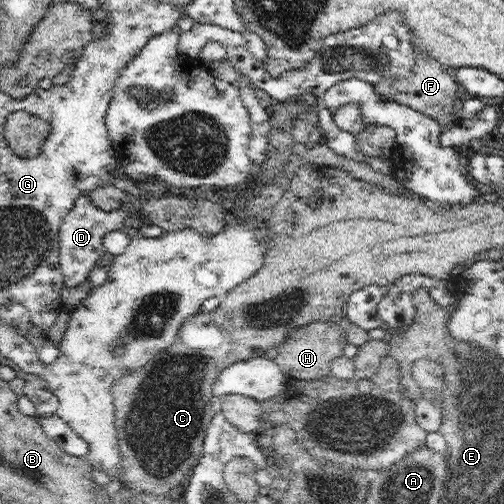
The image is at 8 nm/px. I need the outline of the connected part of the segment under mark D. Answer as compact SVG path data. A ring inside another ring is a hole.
M156 179L145 183L135 182L135 184L144 190L144 195L141 197L136 197L136 195L132 196L131 205L127 207L120 207L111 211L102 210L94 206L90 197L86 194L79 196L75 200L72 210L64 217L63 223L59 228L59 265L63 274L64 287L74 288L74 286L80 286L82 282L86 282L90 272L96 267L96 262L107 253L104 245L102 245L104 236L108 232L112 232L112 230L121 230L124 220L126 220L132 210L138 211L140 204L144 200L168 196L171 191L170 186L164 184L164 181L158 181Z

